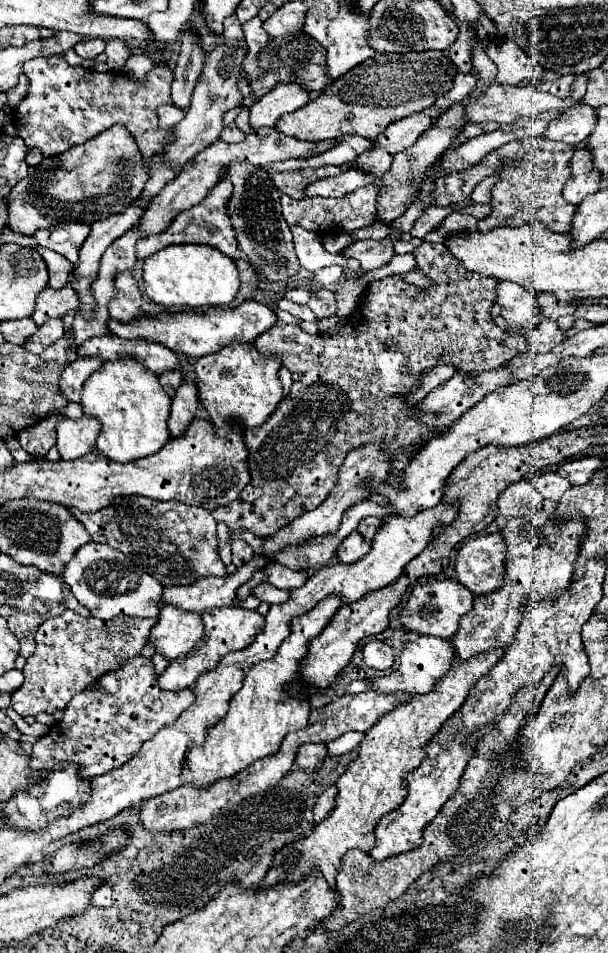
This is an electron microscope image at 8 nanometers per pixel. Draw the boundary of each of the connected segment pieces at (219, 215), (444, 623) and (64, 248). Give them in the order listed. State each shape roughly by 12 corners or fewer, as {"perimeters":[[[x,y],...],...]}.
{"perimeters":[[[231,182],[181,212],[171,226],[137,242],[137,258],[201,242],[243,258],[227,216]],[[457,580],[413,586],[399,622],[449,640],[473,594]],[[63,222],[37,230],[35,242],[79,260],[79,248],[89,236],[89,226]]]}

